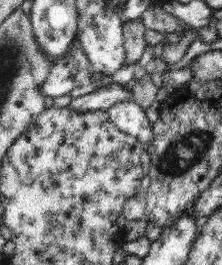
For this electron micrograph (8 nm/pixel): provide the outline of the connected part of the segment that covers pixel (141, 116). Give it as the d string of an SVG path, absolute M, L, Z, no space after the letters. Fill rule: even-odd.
M135 101L118 102L106 111L118 130L137 138L141 143L152 142L153 123L148 119L144 108Z

